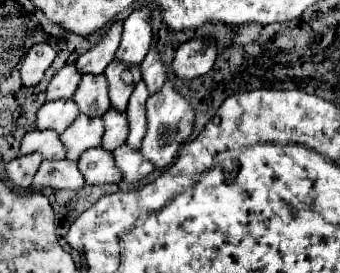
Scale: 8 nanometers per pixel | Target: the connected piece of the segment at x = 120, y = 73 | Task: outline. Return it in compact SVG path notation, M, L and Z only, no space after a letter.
M116 59L106 67L104 71L110 87L110 101L118 111L126 109L126 103L140 81L140 71L138 67L126 67L124 63L118 63Z

